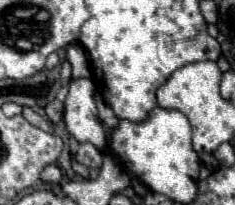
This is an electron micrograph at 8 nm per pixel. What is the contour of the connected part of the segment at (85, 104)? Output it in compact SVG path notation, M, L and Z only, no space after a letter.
M89 78L73 80L69 84L69 96L65 98L63 122L77 142L89 142L103 152L107 146L107 136L105 126L97 116L93 92L95 86Z

